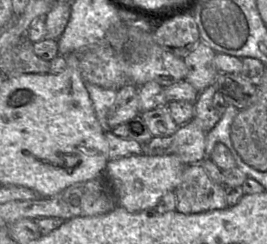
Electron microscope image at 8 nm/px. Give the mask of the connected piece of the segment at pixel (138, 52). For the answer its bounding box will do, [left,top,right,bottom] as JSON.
[64,22,188,91]

